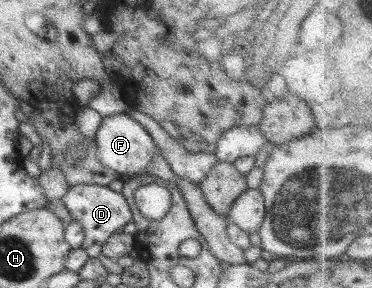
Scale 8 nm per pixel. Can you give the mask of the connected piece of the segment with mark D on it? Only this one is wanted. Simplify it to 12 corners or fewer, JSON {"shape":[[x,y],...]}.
{"shape":[[72,186],[61,202],[84,229],[92,258],[133,220],[108,186]]}

